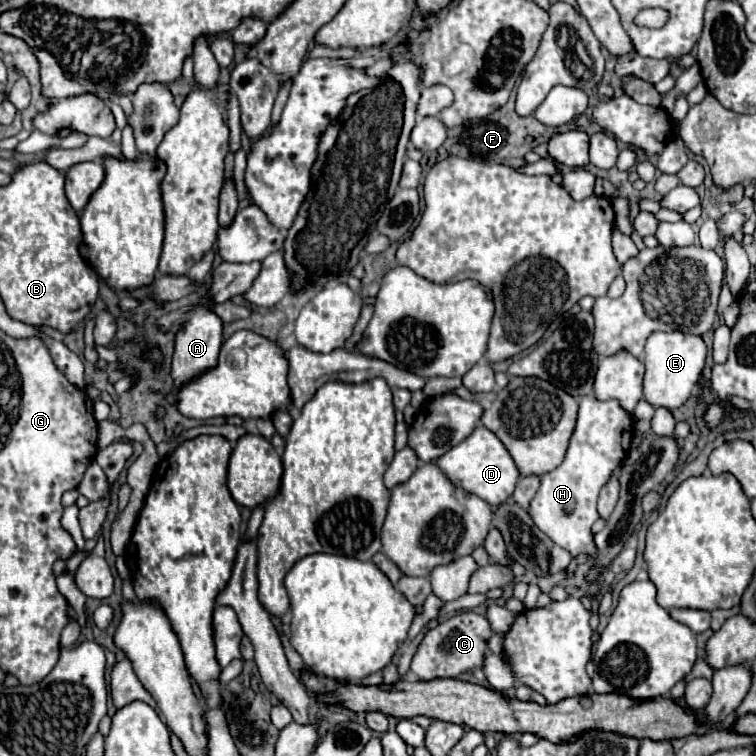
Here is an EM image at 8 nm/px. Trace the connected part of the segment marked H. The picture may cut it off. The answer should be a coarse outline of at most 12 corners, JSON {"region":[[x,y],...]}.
{"region":[[580,401],[564,461],[528,513],[572,555],[594,555],[600,489],[624,463],[632,417]]}

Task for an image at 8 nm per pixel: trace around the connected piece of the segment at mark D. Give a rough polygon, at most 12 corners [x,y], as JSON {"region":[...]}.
{"region":[[484,425],[436,465],[464,491],[502,505],[518,467]]}

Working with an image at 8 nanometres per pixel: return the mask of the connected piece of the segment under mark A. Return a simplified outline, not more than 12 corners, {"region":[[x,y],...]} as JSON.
{"region":[[190,311],[176,335],[172,387],[218,365],[222,321]]}

